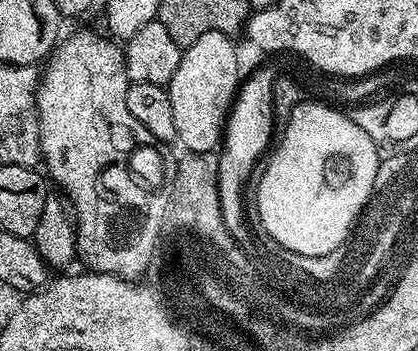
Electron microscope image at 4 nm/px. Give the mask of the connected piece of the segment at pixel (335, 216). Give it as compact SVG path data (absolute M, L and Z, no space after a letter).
M321 103L315 104L314 107L305 106L306 105L298 105L291 109L287 129L280 132L281 144L279 144L278 147L276 144L276 146L272 148L271 154L268 156L266 172L263 174L263 179L258 187L257 203L263 228L279 245L285 246L287 250L294 251L300 255L319 257L328 247L336 245L341 234L349 228L349 218L353 215L357 215L359 201L364 201L365 199L367 183L378 180L377 161L379 161L379 154L376 145L371 141L371 137L367 137L367 133L363 133L363 129L359 129L359 125L355 125L355 121L346 114L346 112L344 115L343 112L336 111L333 107L324 107Z

